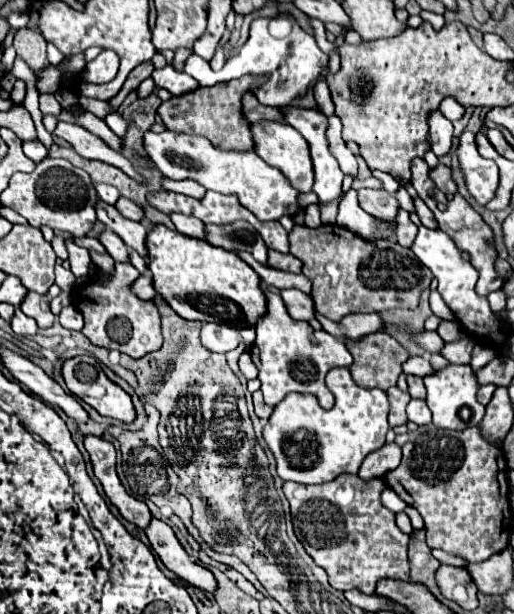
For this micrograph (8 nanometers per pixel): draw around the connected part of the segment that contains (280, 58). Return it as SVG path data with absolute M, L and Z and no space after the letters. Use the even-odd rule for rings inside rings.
M256 19L250 25L250 39L244 43L242 51L236 53L234 57L230 57L226 61L226 65L220 71L212 71L208 63L204 63L202 59L198 59L196 55L192 55L186 61L186 73L192 75L198 85L202 87L212 87L212 85L222 85L228 83L232 79L240 79L244 75L254 75L254 77L264 77L268 75L268 79L262 85L252 85L252 89L248 89L262 105L270 105L270 107L284 107L290 101L294 101L298 95L304 95L308 85L314 83L318 79L318 75L322 73L322 69L328 65L328 55L322 53L314 41L312 35L304 33L300 27L292 27L292 31L278 39L272 37L268 31L268 19Z

